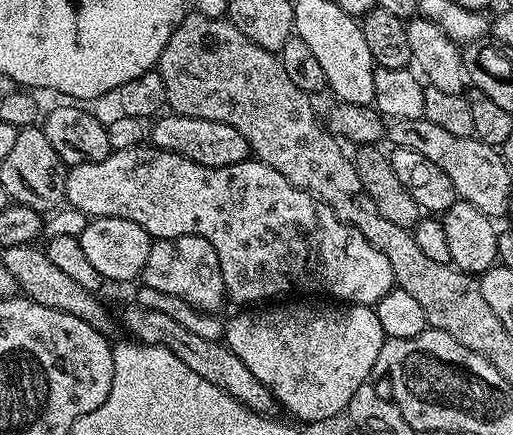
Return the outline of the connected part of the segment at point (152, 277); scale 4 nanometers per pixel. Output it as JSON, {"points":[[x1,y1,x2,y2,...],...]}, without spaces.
{"points":[[175,236,154,242,151,254,147,254,144,280,147,287,154,288,165,296,174,296,201,312,213,312,227,300,219,258,211,242,198,236]]}

